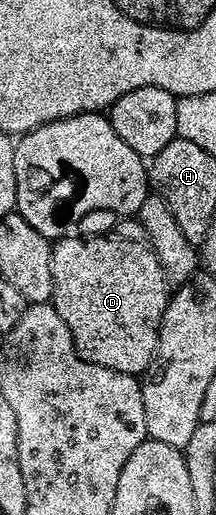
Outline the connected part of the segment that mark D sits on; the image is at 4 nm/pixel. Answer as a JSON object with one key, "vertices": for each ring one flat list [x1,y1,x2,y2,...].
{"vertices":[[123,218,118,221,112,232,104,236,91,236,82,240,75,234,68,234,54,241,51,250,51,277,53,290,50,303,54,304,57,314,69,326,80,352,95,364,109,370,146,373,159,345,159,327,169,299,167,276,161,262,149,242,149,234,139,224,138,219]]}

